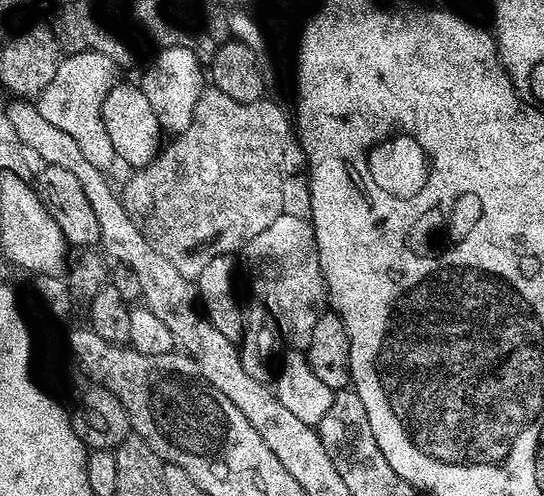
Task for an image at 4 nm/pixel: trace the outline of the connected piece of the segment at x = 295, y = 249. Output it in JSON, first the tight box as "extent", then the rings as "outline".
{"extent":[252,211,326,341],"outline":[[[284,211],[274,219],[273,224],[253,240],[254,251],[266,255],[266,257],[256,257],[253,266],[257,268],[262,263],[268,265],[268,271],[264,271],[266,281],[262,283],[262,280],[256,277],[252,283],[257,300],[260,300],[262,305],[270,301],[267,312],[276,311],[276,314],[272,316],[273,322],[282,321],[280,327],[284,327],[280,335],[283,335],[285,331],[288,331],[290,335],[298,333],[298,337],[304,341],[304,337],[308,337],[308,331],[312,331],[310,325],[319,324],[320,310],[318,311],[315,305],[321,299],[322,293],[325,294],[326,291],[323,268],[319,266],[317,258],[316,261],[312,258],[312,255],[315,257],[316,253],[315,226],[290,211]]]}

